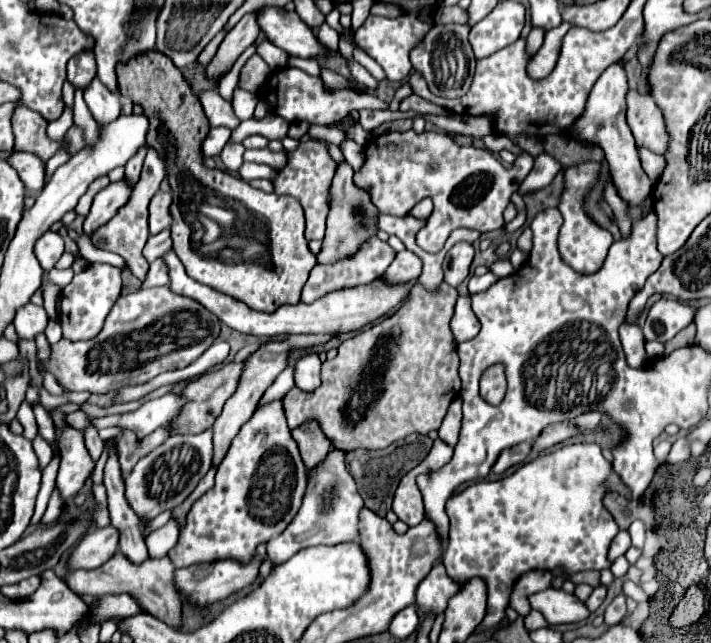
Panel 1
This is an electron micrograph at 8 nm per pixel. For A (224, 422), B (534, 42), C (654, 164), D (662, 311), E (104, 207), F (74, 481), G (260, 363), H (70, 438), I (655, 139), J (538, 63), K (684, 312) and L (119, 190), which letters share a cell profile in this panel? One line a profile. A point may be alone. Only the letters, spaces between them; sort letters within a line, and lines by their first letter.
A G
B
C
D K
E L
F H
I
J

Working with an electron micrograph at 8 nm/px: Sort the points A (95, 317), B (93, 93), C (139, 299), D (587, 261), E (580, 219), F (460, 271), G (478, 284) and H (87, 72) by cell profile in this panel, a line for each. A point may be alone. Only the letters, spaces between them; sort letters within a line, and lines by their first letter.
A
B
C
D E
F
G
H

